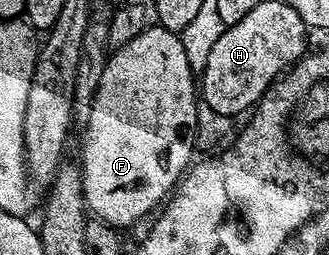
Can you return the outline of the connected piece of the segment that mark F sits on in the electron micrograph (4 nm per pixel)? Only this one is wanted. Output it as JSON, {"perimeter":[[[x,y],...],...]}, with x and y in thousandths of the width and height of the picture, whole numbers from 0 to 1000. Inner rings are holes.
{"perimeter":[[[480,98],[456,106],[441,129],[416,129],[404,161],[359,188],[328,227],[283,396],[283,443],[258,506],[255,529],[264,533],[252,545],[246,651],[264,827],[353,898],[377,898],[432,843],[453,839],[459,824],[468,831],[529,753],[571,667],[584,635],[581,592],[596,588],[599,506],[599,310],[574,255],[574,224],[562,224],[553,149]]]}

